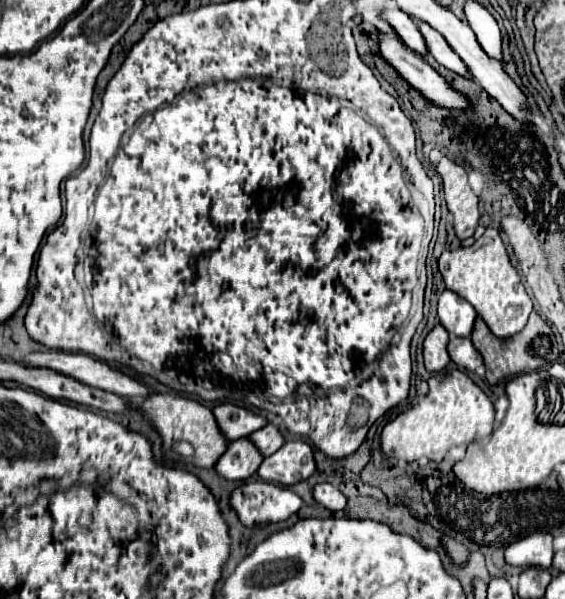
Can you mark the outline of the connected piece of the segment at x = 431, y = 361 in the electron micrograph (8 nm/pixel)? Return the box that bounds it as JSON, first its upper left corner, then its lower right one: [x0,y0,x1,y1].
[423,325,451,373]

